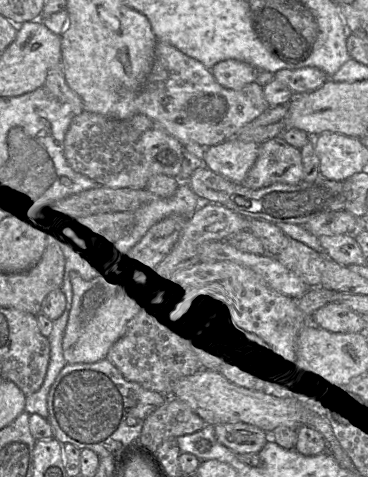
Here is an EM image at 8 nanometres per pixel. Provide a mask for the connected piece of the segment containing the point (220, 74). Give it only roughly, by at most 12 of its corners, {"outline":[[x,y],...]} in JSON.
{"outline":[[235,59],[210,71],[219,85],[232,90],[255,82],[258,69]]}

